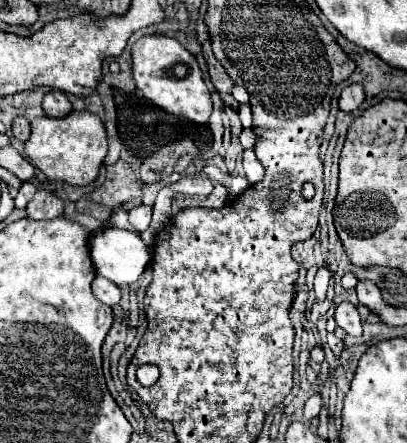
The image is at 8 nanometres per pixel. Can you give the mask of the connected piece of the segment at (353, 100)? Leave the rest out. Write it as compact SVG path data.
M349 84L343 88L339 98L339 108L343 112L355 112L365 100L365 88L361 84Z

